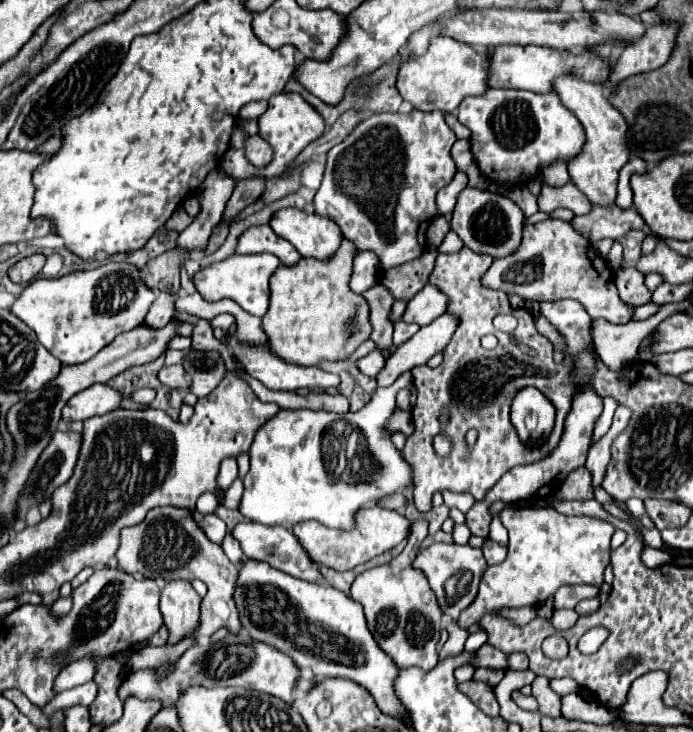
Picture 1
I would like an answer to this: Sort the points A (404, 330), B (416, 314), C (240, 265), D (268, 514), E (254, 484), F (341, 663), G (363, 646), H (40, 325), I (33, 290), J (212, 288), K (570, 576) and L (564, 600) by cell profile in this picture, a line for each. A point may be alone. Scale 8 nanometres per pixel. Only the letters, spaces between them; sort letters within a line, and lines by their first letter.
A
B
C J
D E
F G
H I
K
L

